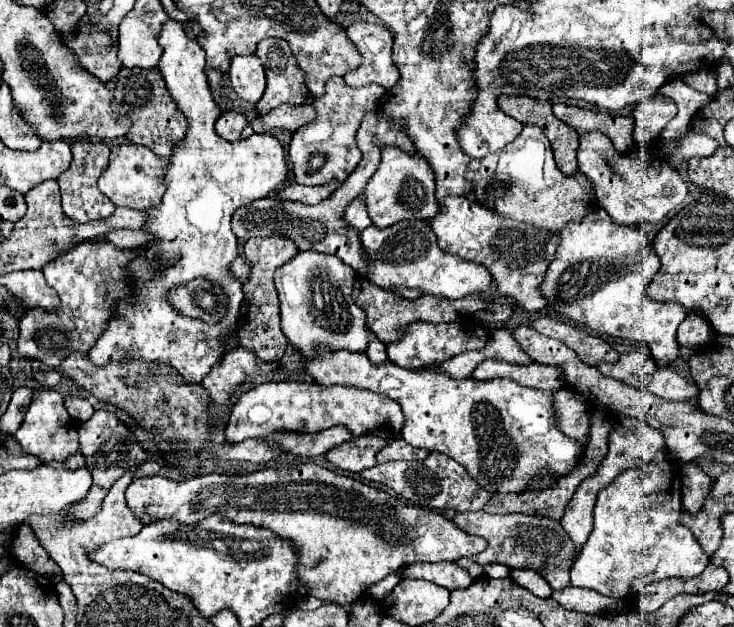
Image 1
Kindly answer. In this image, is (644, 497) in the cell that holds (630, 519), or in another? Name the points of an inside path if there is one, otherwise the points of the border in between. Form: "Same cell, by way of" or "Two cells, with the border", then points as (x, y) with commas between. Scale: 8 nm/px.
Same cell, by way of (642, 512)

